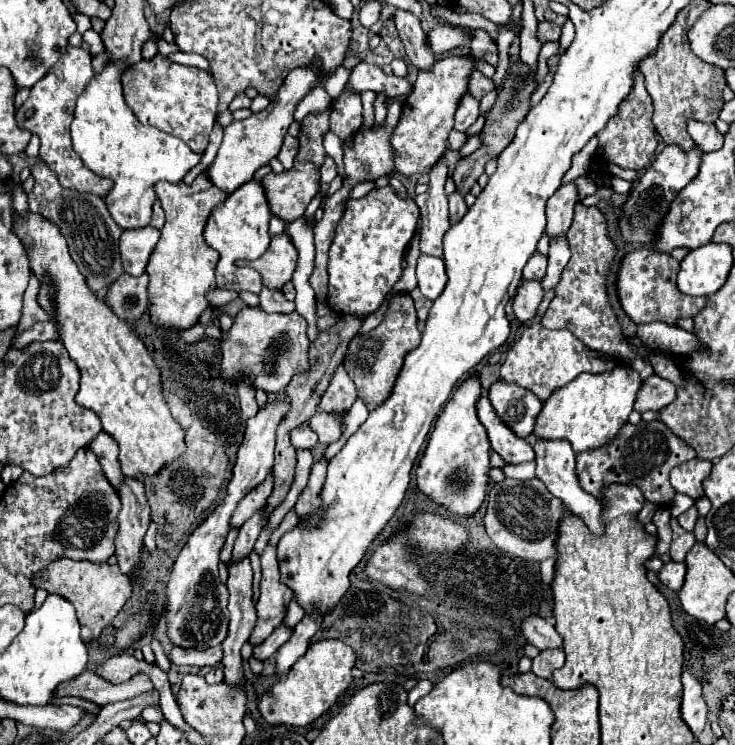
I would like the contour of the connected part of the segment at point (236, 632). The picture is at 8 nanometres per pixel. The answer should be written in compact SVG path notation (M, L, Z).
M240 559L238 563L234 563L234 567L228 567L230 577L226 581L226 587L230 591L230 601L228 601L228 611L230 611L230 629L228 629L228 637L222 641L222 649L224 649L224 657L222 657L222 665L224 665L224 681L226 683L244 683L242 677L242 657L240 657L240 649L242 645L248 641L250 631L254 629L256 623L256 609L254 609L254 589L252 589L252 567L250 567L250 559Z

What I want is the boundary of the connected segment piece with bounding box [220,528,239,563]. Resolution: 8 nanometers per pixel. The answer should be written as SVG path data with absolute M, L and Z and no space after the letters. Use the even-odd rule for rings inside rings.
M233 528L229 531L226 537L226 541L220 552L220 560L222 562L227 563L231 559L234 543L237 538L238 532L239 532L238 528Z

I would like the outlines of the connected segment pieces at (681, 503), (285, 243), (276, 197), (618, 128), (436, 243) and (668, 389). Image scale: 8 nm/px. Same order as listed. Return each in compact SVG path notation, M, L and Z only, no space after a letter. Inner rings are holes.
M676 493L676 495L674 495L674 501L672 501L672 507L670 507L672 517L682 515L682 513L688 511L692 505L694 505L694 499L692 499L692 497L688 497L688 495L684 495L684 493Z
M282 233L272 237L266 255L262 255L256 261L250 261L250 267L254 267L260 273L264 287L268 287L270 291L280 291L284 283L292 279L296 261L298 251L292 245L292 241Z
M328 113L322 115L310 115L302 121L302 133L300 133L300 151L294 157L294 167L290 171L282 171L282 173L268 173L262 179L262 185L266 189L266 197L268 197L268 205L270 211L280 217L284 223L292 223L296 219L300 219L308 207L308 203L312 201L312 197L320 191L320 175L318 175L318 167L322 165L326 151L322 147L322 135L324 131L328 131Z
M634 71L634 87L630 95L622 101L622 107L618 109L618 115L606 123L606 127L596 135L598 147L602 149L602 155L594 159L596 167L608 167L618 165L620 169L646 169L652 163L654 151L658 147L658 133L654 131L652 123L652 99L646 91L646 83L642 83L642 73Z
M444 159L438 161L430 171L428 191L424 195L416 195L416 205L422 215L422 235L420 235L420 253L442 257L442 237L450 227L448 219L448 197L444 193L444 183L448 177L448 169Z
M652 375L648 379L644 379L644 385L638 393L636 405L634 409L644 413L644 411L660 411L662 407L670 405L670 401L674 401L676 397L676 385L670 383L668 379L662 379L660 375Z

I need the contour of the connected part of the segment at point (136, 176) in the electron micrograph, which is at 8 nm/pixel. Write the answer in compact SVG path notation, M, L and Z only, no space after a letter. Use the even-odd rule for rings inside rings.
M106 63L104 69L90 79L84 93L78 97L72 143L84 165L100 177L114 181L112 191L106 195L106 205L114 221L122 229L146 227L152 217L152 205L156 201L154 185L158 181L178 183L200 161L202 154L194 153L186 143L174 135L160 133L156 127L142 125L122 95L122 73L132 63Z

